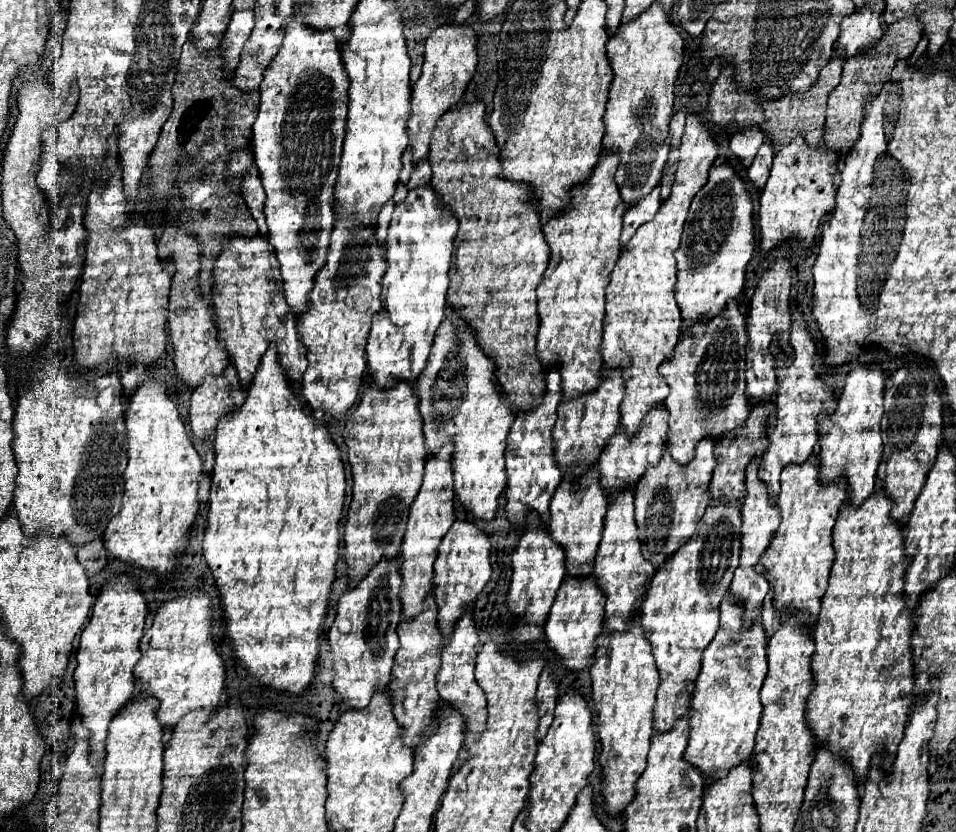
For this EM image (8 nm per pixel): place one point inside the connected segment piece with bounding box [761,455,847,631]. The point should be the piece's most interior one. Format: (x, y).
(797, 565)

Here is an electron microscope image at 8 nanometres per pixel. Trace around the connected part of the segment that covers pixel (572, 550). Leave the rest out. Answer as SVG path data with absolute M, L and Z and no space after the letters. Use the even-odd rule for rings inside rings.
M591 467L591 471L583 475L583 481L579 481L579 489L573 489L569 479L563 479L561 485L557 487L551 499L549 533L551 539L565 551L565 567L569 577L589 577L593 573L593 563L603 533L605 511L607 511L607 497L599 485L597 467Z

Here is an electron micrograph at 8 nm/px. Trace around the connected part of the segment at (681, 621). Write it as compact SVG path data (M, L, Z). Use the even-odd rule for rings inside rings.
M711 503L699 521L697 533L659 569L643 599L641 623L653 647L655 665L661 675L657 689L653 729L665 733L675 727L675 719L687 713L695 679L701 669L701 655L719 629L719 605L729 593L733 571L741 553L741 503Z

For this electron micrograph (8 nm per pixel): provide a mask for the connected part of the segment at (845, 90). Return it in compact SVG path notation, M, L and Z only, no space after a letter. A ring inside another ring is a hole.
M901 19L899 23L889 25L887 33L881 37L881 41L873 49L845 61L841 83L829 95L827 123L825 123L825 137L823 137L827 151L839 151L839 155L843 155L855 147L861 135L861 123L865 119L865 111L863 111L865 101L875 97L883 89L883 85L891 79L891 71L899 59L907 61L911 57L919 39L921 39L919 19Z

